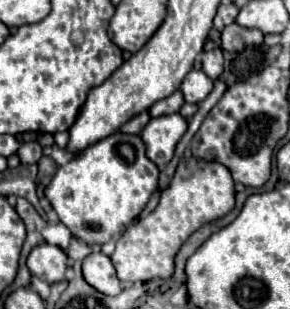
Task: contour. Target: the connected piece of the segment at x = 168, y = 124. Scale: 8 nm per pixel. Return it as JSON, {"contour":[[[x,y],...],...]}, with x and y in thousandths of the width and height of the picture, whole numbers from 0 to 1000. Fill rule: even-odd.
{"contour":[[[569,369],[521,382],[486,447],[507,472],[507,505],[541,537],[576,537],[603,498],[603,472],[645,427],[645,388],[624,369]]]}

